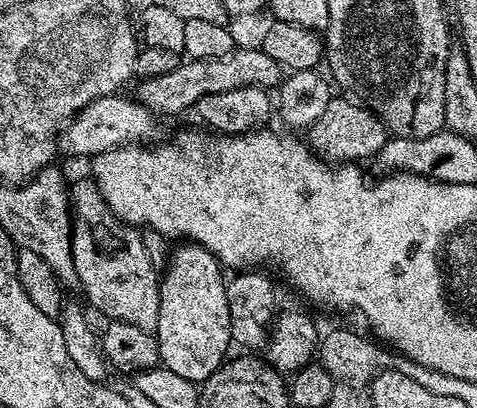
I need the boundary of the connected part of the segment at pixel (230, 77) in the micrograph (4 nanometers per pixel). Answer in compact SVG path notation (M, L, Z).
M237 46L230 54L222 54L222 58L185 59L174 70L170 70L170 74L158 74L158 78L140 80L137 83L134 99L136 103L146 106L146 110L150 110L153 116L163 118L163 116L176 116L187 108L188 111L195 109L198 98L206 98L206 94L222 94L226 90L238 90L246 86L272 90L281 83L281 80L280 65L265 54L263 47Z

